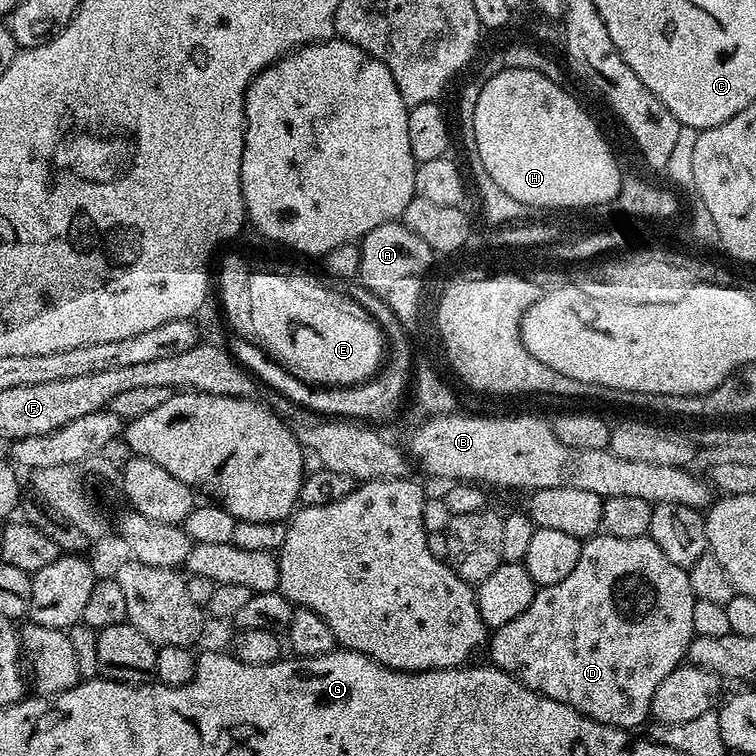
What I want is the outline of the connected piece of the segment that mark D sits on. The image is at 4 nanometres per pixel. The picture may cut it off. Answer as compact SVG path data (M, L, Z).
M597 534L589 536L580 546L580 557L578 566L562 578L562 582L554 582L554 586L545 588L537 587L534 598L514 622L506 622L506 626L495 629L487 641L488 656L495 667L500 668L506 674L510 674L518 682L522 682L530 690L539 692L546 698L554 698L558 702L568 704L574 710L578 710L582 715L588 716L592 720L597 720L603 724L609 724L615 728L625 730L636 730L636 727L647 725L652 714L652 703L654 702L654 690L662 686L662 678L670 674L676 668L685 663L688 655L688 647L692 637L696 635L694 630L694 602L696 595L690 590L690 578L687 571L680 568L648 536L642 538L614 538L607 534Z

